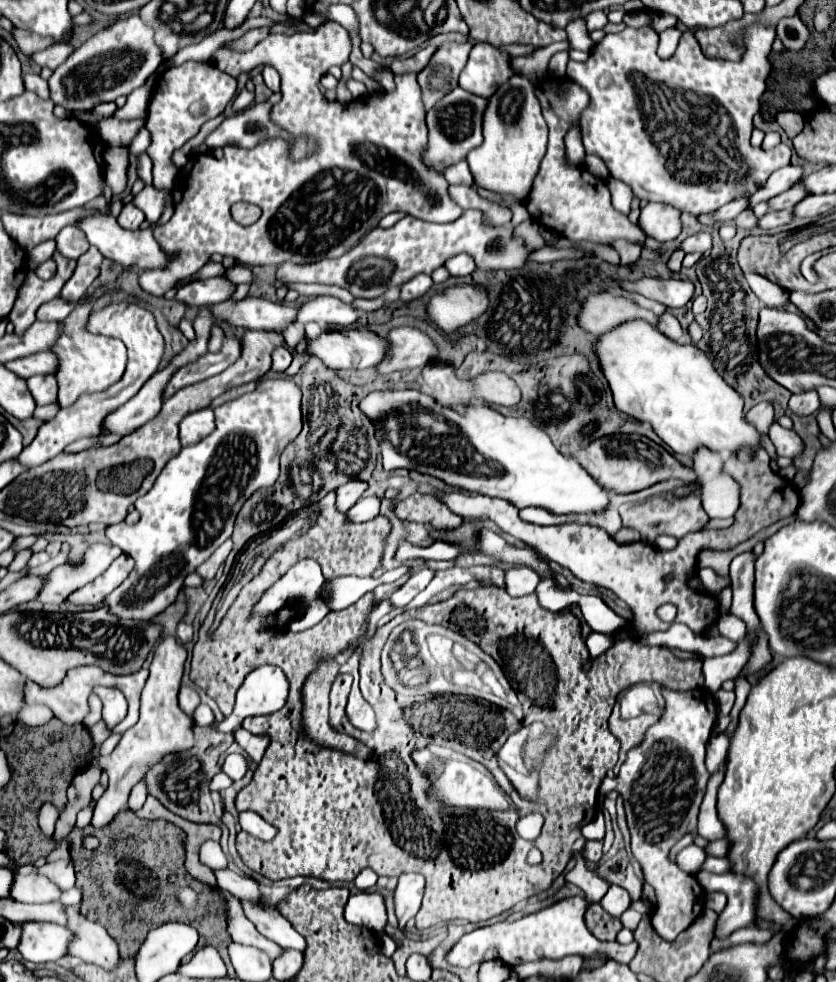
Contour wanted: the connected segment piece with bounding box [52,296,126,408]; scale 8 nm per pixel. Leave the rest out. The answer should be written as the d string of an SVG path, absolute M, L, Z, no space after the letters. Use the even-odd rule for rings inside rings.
M82 296L70 316L64 320L64 332L54 344L54 352L60 358L60 368L58 368L58 404L60 408L66 408L74 404L82 394L92 394L92 392L102 392L116 384L124 370L126 370L126 346L116 340L116 338L106 338L106 336L96 336L86 330L86 320L90 316L92 302Z

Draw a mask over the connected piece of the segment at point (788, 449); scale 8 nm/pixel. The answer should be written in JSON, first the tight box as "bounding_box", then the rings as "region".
{"bounding_box":[768,424,804,458],"region":[[[774,424],[768,432],[770,440],[776,446],[778,456],[786,456],[786,458],[798,458],[804,452],[804,440],[794,432],[794,430],[786,430],[780,424]]]}

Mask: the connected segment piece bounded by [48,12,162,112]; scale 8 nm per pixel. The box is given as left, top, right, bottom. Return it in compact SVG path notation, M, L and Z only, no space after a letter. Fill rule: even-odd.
M138 14L118 20L114 26L88 38L48 80L50 100L70 112L92 110L100 102L112 102L140 88L146 78L162 64L160 48L154 44L154 30L146 28Z

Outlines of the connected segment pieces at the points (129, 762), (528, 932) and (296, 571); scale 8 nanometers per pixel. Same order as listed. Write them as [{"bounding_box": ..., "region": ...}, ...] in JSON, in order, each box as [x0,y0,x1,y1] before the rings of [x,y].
[{"bounding_box":[92,636,194,828],"region":[[[164,636],[154,650],[150,676],[142,690],[140,720],[122,734],[122,740],[118,742],[118,746],[114,748],[110,756],[100,756],[96,760],[96,766],[108,774],[108,788],[98,800],[94,818],[92,818],[92,824],[96,828],[106,826],[122,808],[128,808],[128,794],[132,786],[138,780],[142,780],[142,776],[150,768],[162,762],[164,756],[184,752],[194,746],[194,732],[192,732],[194,722],[178,706],[178,690],[180,690],[180,680],[184,674],[184,662],[186,662],[184,646],[178,644],[176,636]]]},{"bounding_box":[450,896,636,966],"region":[[[572,896],[572,898],[564,898],[554,902],[552,906],[538,910],[534,914],[522,916],[516,922],[498,922],[492,926],[484,926],[474,930],[472,934],[466,934],[458,946],[454,946],[450,950],[450,960],[456,966],[468,966],[468,964],[476,964],[474,960],[468,960],[468,946],[476,946],[472,950],[472,954],[476,956],[476,952],[486,950],[488,946],[498,946],[500,948],[500,956],[504,960],[504,964],[514,964],[514,958],[518,960],[538,960],[538,958],[564,958],[568,954],[592,954],[596,950],[604,950],[612,960],[620,962],[620,964],[628,964],[634,954],[636,954],[636,946],[622,946],[618,942],[602,942],[596,936],[590,934],[590,930],[584,926],[584,912],[588,908],[588,902],[580,896]]]},{"bounding_box":[254,560,324,614],"region":[[[300,560],[262,596],[254,612],[256,614],[276,612],[292,598],[294,600],[300,598],[302,602],[316,600],[322,584],[324,584],[324,576],[320,566],[314,560]]]}]

